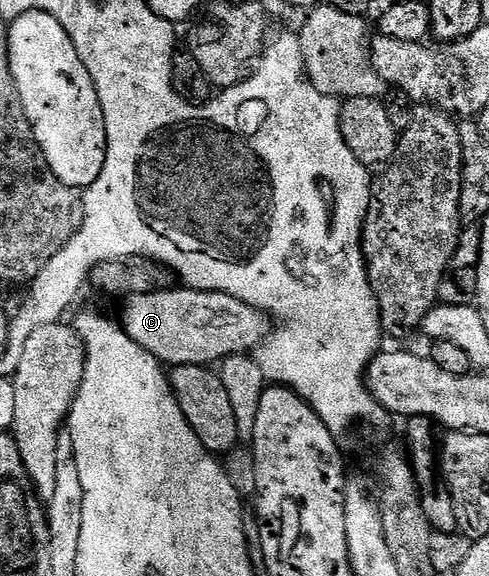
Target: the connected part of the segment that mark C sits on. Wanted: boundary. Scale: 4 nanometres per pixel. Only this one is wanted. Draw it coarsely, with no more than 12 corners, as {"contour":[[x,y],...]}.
{"contour":[[178,285],[129,296],[121,329],[171,368],[253,352],[265,313]]}

